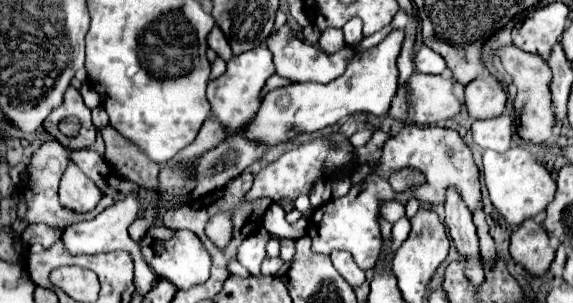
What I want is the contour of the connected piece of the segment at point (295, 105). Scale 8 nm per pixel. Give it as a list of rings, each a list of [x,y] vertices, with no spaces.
[[[396,30],[388,34],[378,46],[356,54],[348,62],[346,72],[328,84],[308,82],[308,84],[290,84],[284,88],[270,90],[264,96],[256,118],[250,122],[246,130],[246,138],[266,146],[278,146],[302,134],[328,128],[357,111],[368,110],[370,114],[380,118],[388,116],[392,108],[392,100],[398,90],[396,58],[400,54],[402,40],[404,40],[404,30]]]

